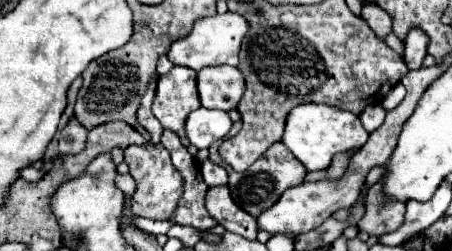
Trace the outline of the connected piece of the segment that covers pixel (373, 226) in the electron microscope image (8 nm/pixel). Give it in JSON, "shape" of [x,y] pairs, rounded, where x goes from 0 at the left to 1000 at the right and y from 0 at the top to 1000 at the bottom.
{"shape":[[[836,717],[819,741],[810,781],[810,845],[792,884],[792,916],[814,932],[850,932],[872,924],[894,884],[894,813],[885,797],[867,797],[850,773],[850,717]]]}

